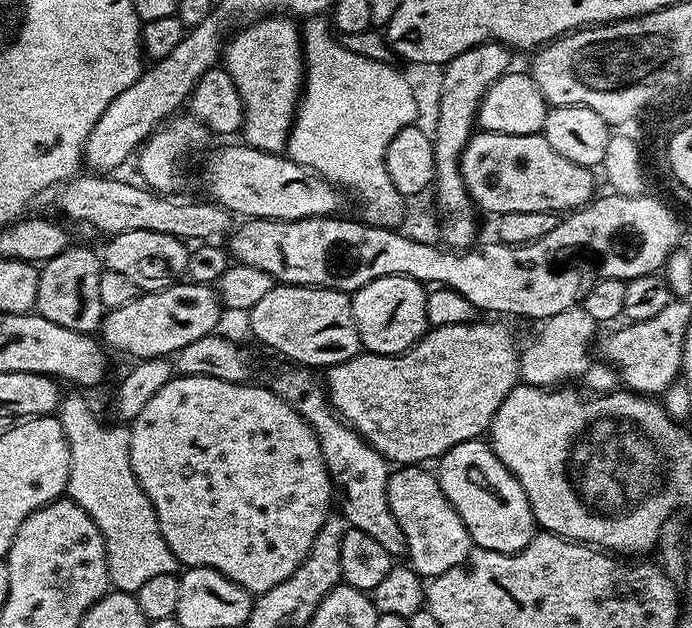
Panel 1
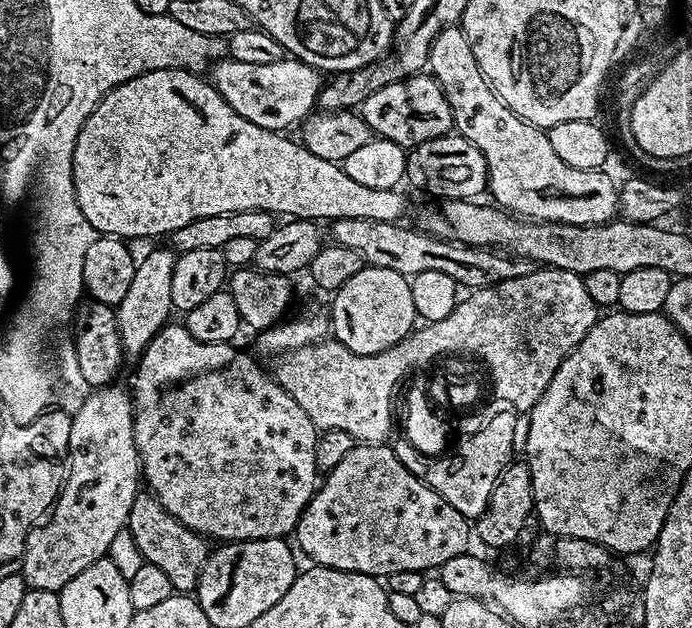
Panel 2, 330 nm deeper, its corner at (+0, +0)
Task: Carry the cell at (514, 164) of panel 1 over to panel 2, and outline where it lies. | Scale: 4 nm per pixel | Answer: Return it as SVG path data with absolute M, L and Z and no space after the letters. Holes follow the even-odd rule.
M459 134L436 137L432 141L422 142L408 152L407 183L429 192L432 196L444 196L449 200L475 201L476 196L488 187L488 167L486 158L478 149Z

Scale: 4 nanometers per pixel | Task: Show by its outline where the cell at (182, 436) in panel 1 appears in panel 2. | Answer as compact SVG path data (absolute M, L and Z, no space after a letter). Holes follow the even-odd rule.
M169 322L165 324L164 329L155 336L148 344L148 347L140 353L138 357L140 365L136 368L136 388L134 387L134 442L136 448L140 452L140 462L142 465L142 474L146 479L147 487L152 495L158 498L158 502L164 507L170 515L178 518L178 522L182 522L182 526L186 526L190 530L194 530L200 536L207 538L212 542L235 542L237 540L265 540L266 538L288 538L295 533L296 524L300 520L304 507L310 503L312 496L318 487L318 469L316 466L316 438L318 429L312 425L310 418L306 418L306 410L302 410L302 406L298 406L298 402L294 402L294 398L290 398L290 394L286 394L286 390L282 390L282 386L277 384L275 379L267 371L260 369L260 364L252 356L247 356L244 352L239 352L236 346L232 344L211 344L210 342L198 342L198 338L194 338L184 328L183 323Z

